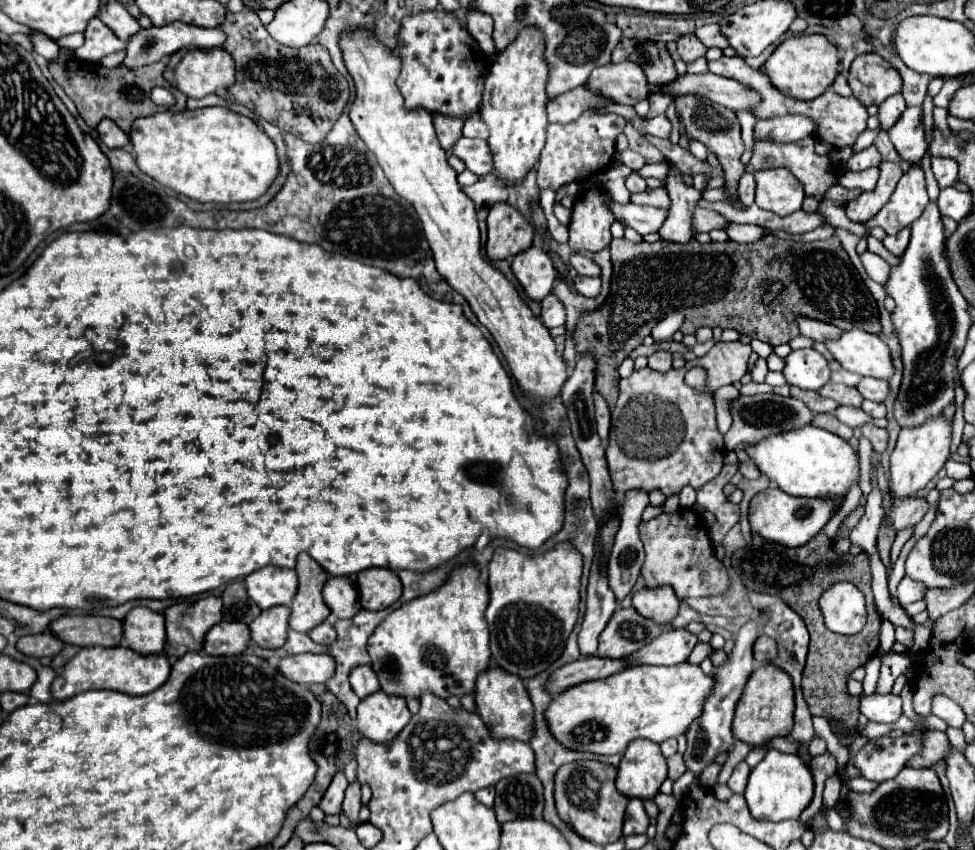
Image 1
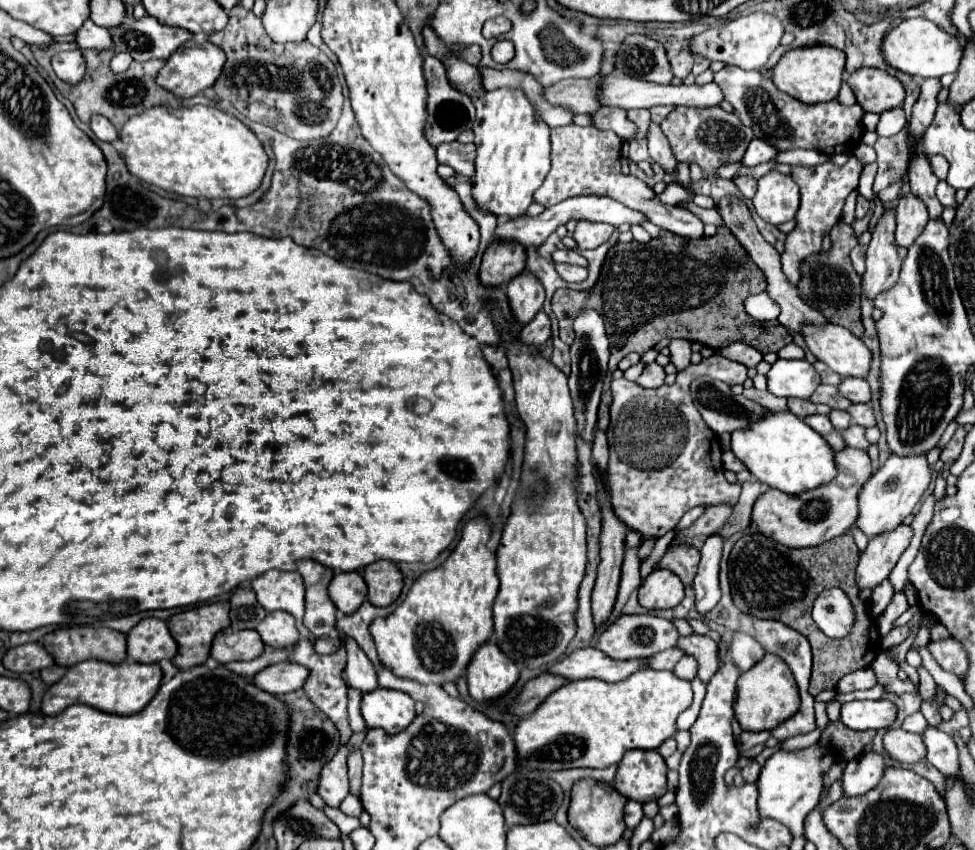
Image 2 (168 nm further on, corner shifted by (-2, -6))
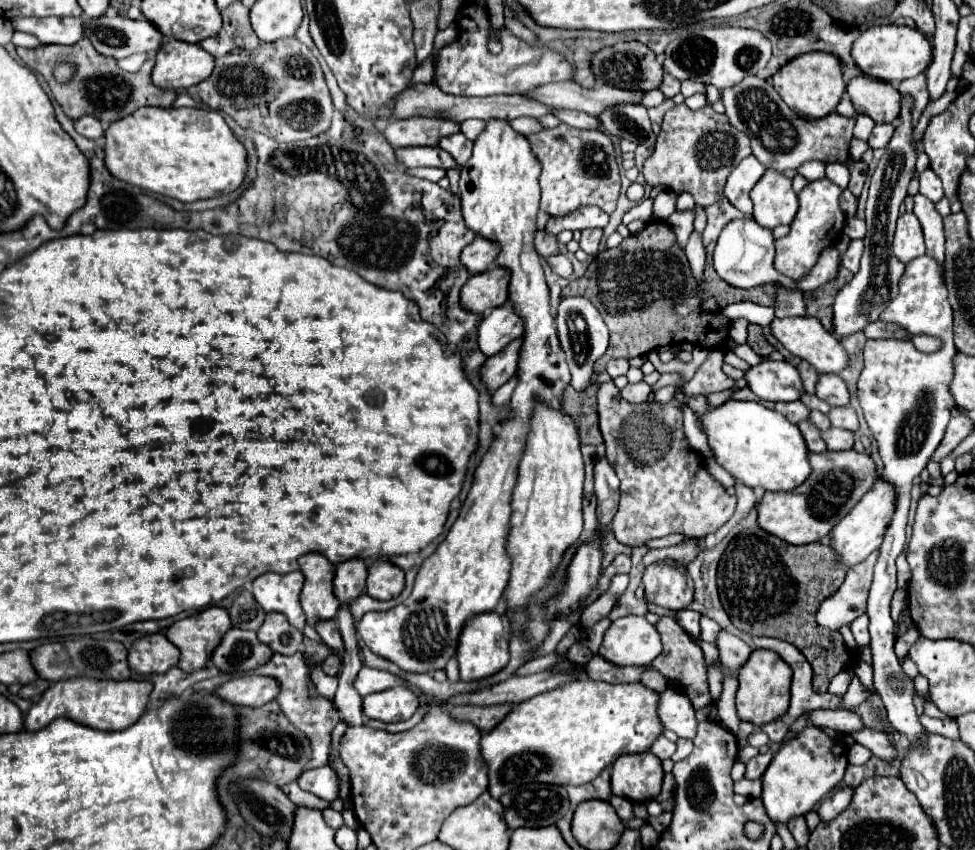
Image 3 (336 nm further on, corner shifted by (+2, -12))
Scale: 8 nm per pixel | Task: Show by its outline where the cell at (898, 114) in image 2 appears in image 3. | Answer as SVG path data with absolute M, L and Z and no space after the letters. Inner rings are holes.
M876 124L870 138L868 138L868 144L870 148L886 148L888 140L892 138L894 134L894 126L892 124Z

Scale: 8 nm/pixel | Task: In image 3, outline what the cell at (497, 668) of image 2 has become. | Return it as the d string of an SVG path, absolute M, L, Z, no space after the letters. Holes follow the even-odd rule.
M498 612L478 614L466 620L456 648L456 658L460 664L462 680L480 680L496 674L508 664L508 640L504 638L504 618Z

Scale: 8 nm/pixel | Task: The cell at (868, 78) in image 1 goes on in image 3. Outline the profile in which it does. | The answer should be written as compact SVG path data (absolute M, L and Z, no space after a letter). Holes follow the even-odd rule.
M862 74L848 82L846 92L856 112L870 116L874 122L894 122L900 114L900 92L890 82Z

